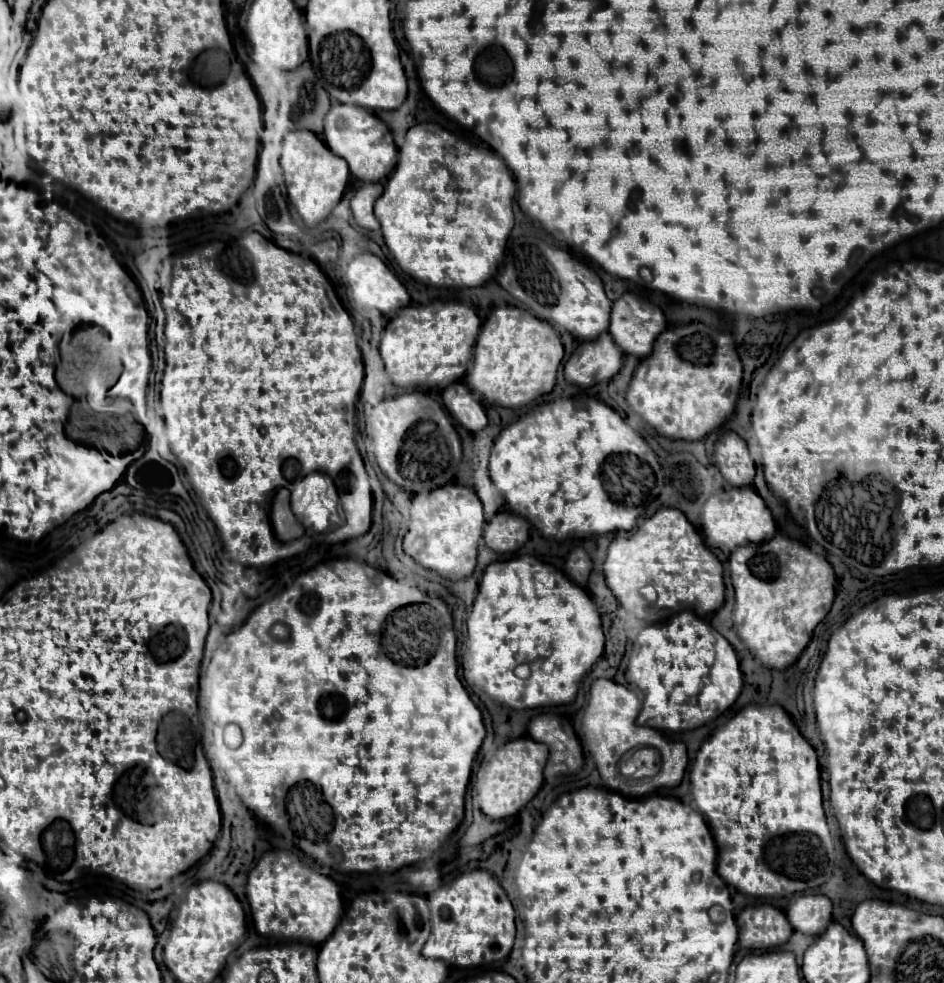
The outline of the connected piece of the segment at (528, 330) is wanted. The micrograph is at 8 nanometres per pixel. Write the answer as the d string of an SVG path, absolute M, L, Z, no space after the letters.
M520 307L496 309L484 323L476 349L470 383L476 393L502 407L522 407L538 397L538 393L550 393L556 385L556 371L564 357L564 347L556 329L530 315Z

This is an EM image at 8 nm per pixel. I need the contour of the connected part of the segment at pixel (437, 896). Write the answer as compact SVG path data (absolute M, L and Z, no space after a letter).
M484 869L462 873L450 885L440 887L427 898L432 933L422 949L424 957L442 959L458 967L490 965L508 957L516 927L514 907L500 883Z

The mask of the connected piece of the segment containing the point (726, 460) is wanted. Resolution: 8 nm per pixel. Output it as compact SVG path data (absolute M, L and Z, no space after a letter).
M728 431L714 451L714 461L724 479L734 487L746 487L754 479L754 461L750 459L744 439L734 431Z

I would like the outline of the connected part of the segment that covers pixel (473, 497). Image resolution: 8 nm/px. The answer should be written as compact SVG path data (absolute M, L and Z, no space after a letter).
M444 485L426 495L418 495L410 507L410 523L404 535L404 553L440 577L458 581L472 575L476 567L478 543L482 539L484 513L478 495L458 485Z

